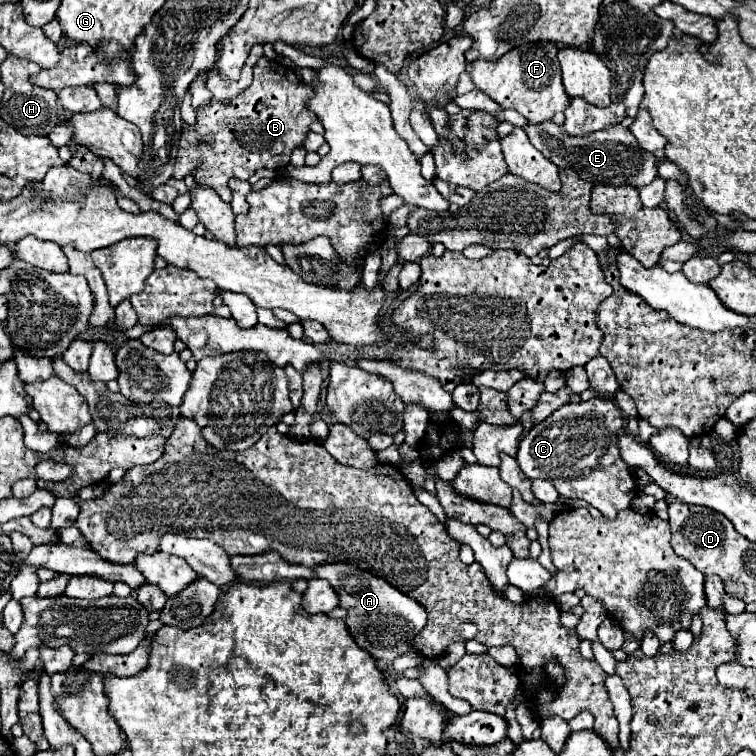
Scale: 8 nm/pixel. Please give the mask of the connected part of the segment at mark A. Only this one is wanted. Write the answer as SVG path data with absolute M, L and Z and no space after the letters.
M318 564L314 566L314 578L328 580L338 594L338 606L348 610L346 626L354 642L366 650L372 658L392 664L398 654L412 648L410 640L424 628L426 610L416 600L404 596L384 578L370 574L368 570L350 564Z

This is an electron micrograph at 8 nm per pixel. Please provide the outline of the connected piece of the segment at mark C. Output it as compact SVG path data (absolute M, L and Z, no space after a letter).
M596 396L588 402L566 404L544 422L538 422L522 438L516 460L528 478L550 480L560 496L582 498L596 506L606 518L614 518L620 510L630 508L632 498L638 494L630 468L626 468L618 456L616 442L622 424L622 410L610 398Z

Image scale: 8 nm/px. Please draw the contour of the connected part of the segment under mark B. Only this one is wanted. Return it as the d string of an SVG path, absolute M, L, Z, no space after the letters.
M262 56L254 68L254 82L230 100L210 100L196 110L196 126L184 126L179 140L179 150L174 165L174 178L184 180L188 174L194 176L204 188L212 188L224 202L232 202L228 180L240 178L248 180L256 170L270 168L278 170L290 164L290 154L294 148L300 148L310 124L316 116L306 108L310 88L298 78L298 74L286 68L282 62Z

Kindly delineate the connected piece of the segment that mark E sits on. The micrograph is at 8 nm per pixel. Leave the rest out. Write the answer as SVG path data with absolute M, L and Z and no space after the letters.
M542 122L542 124L528 124L524 128L524 132L528 134L530 142L550 160L554 162L558 168L572 168L582 180L592 182L592 184L632 184L632 186L646 186L650 184L656 174L658 174L658 164L654 160L654 156L650 156L650 152L642 152L638 148L638 140L634 140L632 132L622 128L618 124L618 128L606 128L606 132L594 132L590 136L570 136L564 132L562 126L550 122Z

